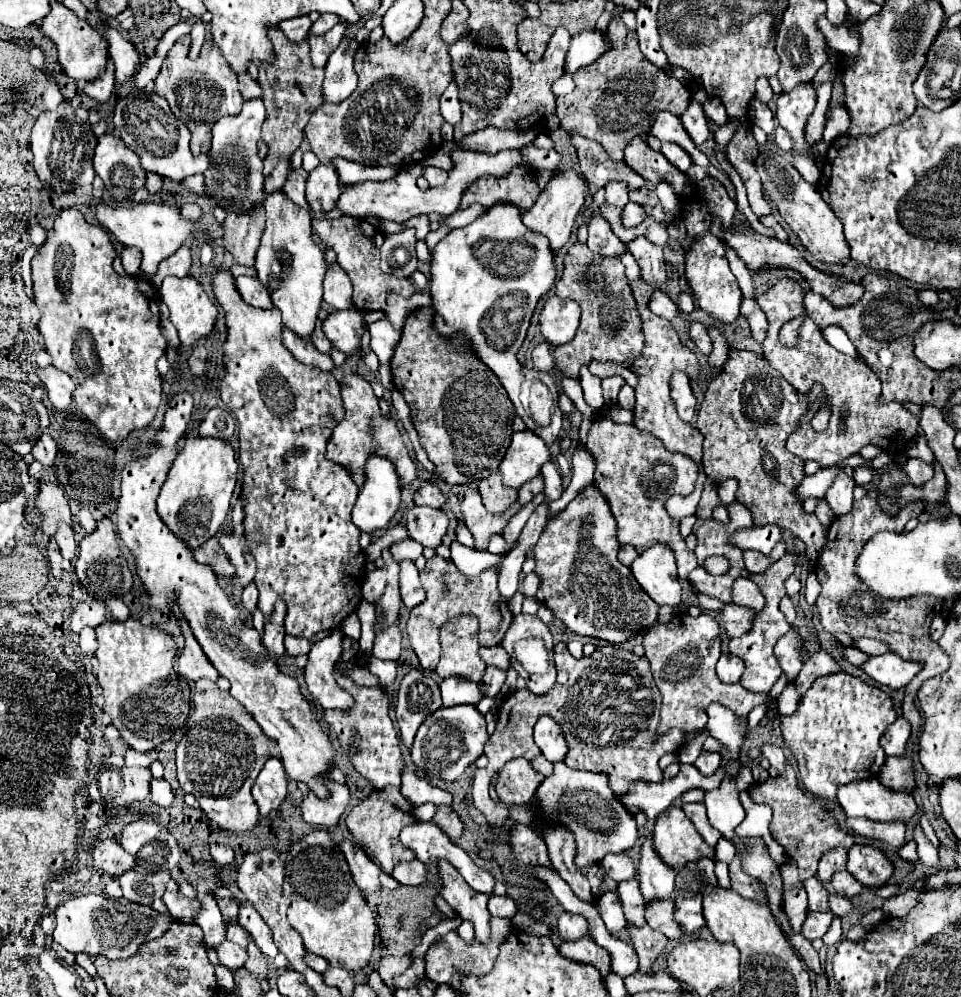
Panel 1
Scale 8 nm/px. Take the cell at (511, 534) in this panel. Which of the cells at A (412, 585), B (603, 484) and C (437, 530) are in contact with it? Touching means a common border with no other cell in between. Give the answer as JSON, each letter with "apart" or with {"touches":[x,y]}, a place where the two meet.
{"A":"apart","B":"apart","C":"apart"}

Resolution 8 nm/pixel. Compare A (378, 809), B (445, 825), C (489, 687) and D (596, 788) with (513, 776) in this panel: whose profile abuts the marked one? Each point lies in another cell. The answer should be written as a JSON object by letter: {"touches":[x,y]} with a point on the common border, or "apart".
{"A":"apart","B":"apart","C":"apart","D":{"touches":[536,790]}}

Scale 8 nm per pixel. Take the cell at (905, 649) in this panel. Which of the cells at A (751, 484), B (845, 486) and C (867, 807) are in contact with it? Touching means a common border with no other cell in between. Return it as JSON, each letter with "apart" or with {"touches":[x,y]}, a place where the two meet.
{"A":{"touches":[825,544]},"B":{"touches":[848,511]},"C":{"touches":[887,786]}}

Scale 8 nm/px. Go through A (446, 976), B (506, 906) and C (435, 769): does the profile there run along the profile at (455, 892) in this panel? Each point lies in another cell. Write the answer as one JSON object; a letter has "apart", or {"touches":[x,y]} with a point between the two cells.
{"A":{"touches":[489,934]},"B":{"touches":[487,906]},"C":"apart"}

